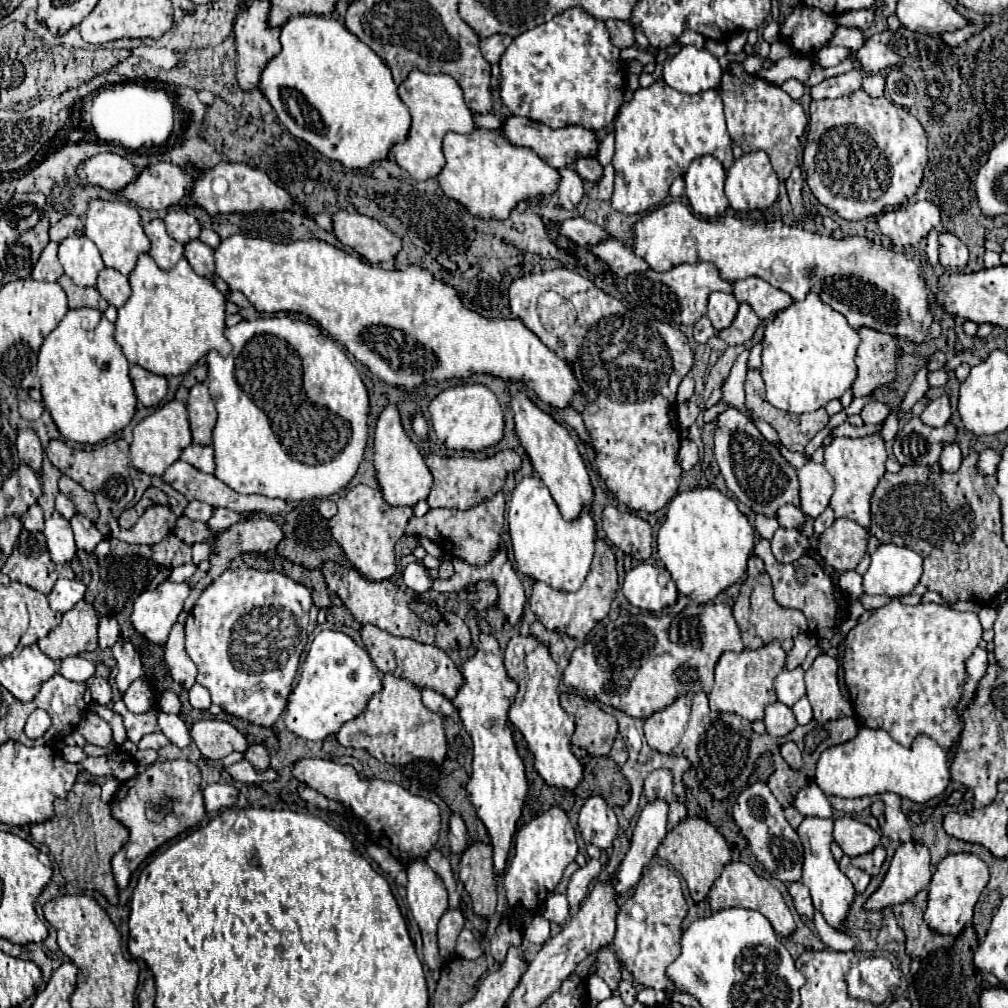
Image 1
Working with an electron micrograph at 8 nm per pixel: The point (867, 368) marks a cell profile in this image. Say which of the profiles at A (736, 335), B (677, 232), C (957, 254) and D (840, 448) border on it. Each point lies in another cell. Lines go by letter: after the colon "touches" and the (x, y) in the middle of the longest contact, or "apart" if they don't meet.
A: apart
B: touches (878, 331)
C: apart
D: apart

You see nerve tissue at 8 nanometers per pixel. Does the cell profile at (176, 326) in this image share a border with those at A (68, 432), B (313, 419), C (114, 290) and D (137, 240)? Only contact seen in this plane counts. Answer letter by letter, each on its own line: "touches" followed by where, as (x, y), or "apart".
A: touches (120, 345)
B: touches (217, 350)
C: touches (129, 294)
D: touches (136, 261)

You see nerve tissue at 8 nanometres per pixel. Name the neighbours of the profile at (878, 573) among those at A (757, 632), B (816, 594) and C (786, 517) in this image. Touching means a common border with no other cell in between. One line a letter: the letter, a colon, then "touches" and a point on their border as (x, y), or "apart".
A: apart
B: apart
C: apart

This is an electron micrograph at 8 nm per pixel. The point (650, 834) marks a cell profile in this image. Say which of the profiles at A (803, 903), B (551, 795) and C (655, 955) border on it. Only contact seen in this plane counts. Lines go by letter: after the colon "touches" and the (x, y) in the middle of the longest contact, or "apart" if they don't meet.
A: apart
B: apart
C: touches (639, 880)

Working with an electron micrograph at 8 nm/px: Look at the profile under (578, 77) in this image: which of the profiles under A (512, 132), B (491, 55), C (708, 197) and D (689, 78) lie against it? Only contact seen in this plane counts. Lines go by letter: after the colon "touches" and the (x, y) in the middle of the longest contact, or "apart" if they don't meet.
A: touches (549, 126)
B: touches (504, 51)
C: apart
D: apart

